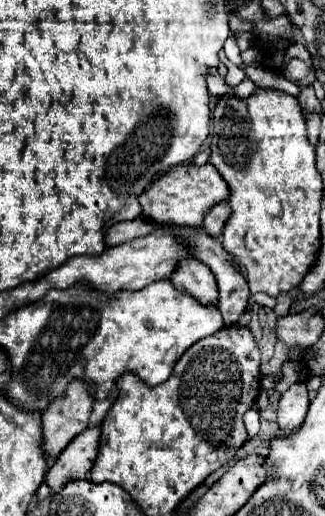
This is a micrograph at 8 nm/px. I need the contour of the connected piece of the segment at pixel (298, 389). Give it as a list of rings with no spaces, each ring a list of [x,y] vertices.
[[[297,381],[291,385],[279,399],[279,409],[277,409],[277,423],[283,431],[295,431],[309,407],[309,391],[307,391],[307,381]]]

